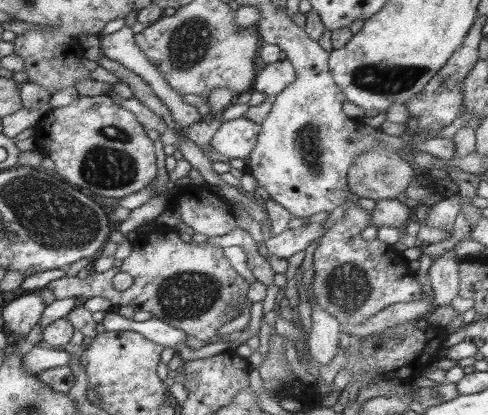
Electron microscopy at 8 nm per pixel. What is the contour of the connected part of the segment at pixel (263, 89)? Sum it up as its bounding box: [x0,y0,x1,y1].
[253,60,297,98]

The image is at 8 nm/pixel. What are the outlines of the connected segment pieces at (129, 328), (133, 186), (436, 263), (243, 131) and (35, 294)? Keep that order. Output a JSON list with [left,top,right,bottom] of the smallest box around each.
[[101,308,185,350],[33,96,157,198],[427,250,461,306],[209,116,261,160],[1,290,47,342]]

